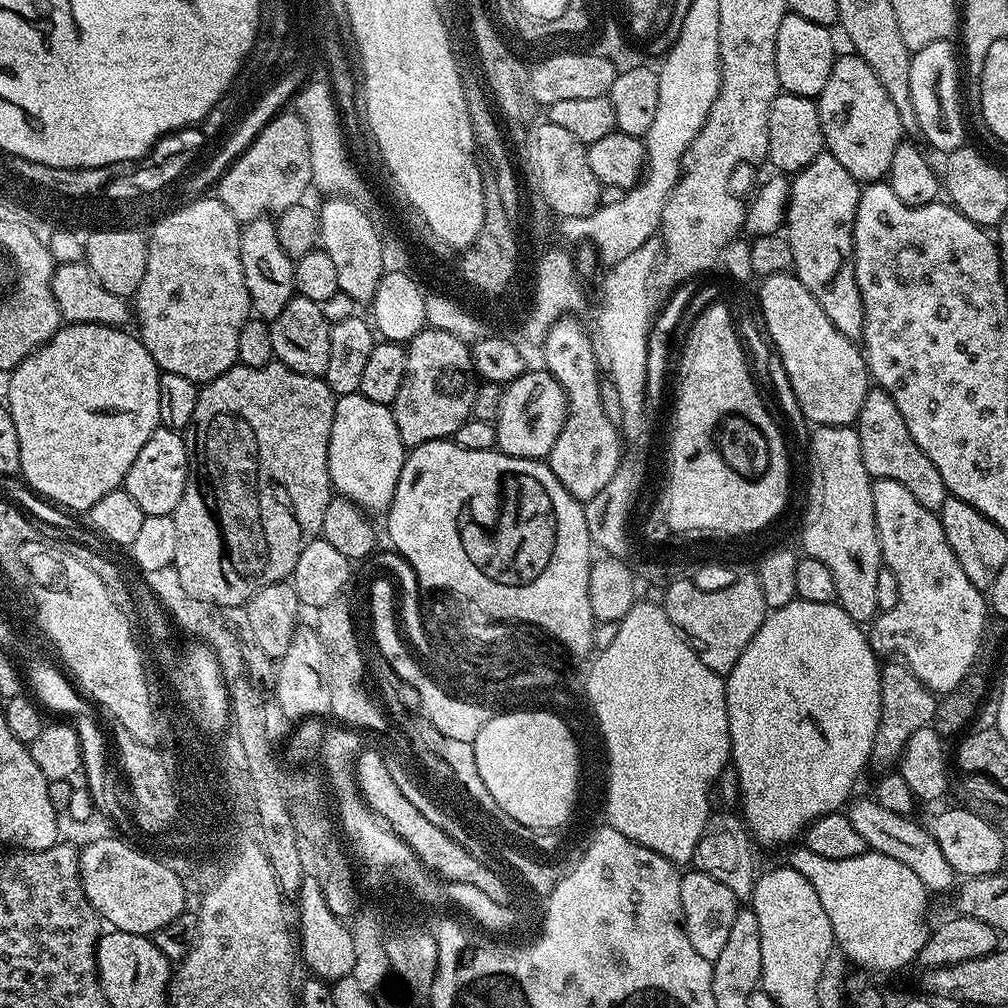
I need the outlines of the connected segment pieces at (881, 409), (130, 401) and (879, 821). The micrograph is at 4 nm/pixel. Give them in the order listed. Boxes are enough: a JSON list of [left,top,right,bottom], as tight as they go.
[[854,387,949,513],[6,323,161,510],[846,798,957,893]]

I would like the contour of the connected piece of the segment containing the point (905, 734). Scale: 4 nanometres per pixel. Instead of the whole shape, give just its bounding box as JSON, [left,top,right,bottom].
[871,662,937,766]

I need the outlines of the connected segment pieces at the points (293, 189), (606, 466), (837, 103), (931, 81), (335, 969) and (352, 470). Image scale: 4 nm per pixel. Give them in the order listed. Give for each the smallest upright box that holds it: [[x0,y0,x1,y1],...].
[[218,111,313,221],[542,318,622,502],[818,55,905,182],[910,40,965,154],[298,875,354,982],[328,392,406,514]]

